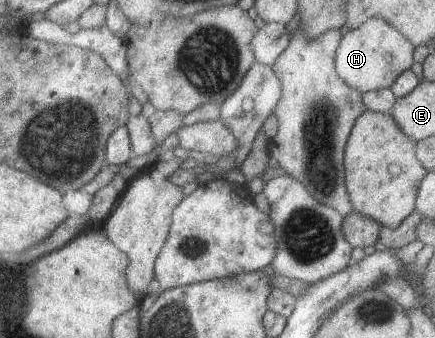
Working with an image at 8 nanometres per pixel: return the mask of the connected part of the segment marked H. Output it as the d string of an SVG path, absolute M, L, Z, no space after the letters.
M371 18L342 35L336 49L336 70L341 79L353 89L365 92L390 88L405 70L413 65L415 46L386 19Z

